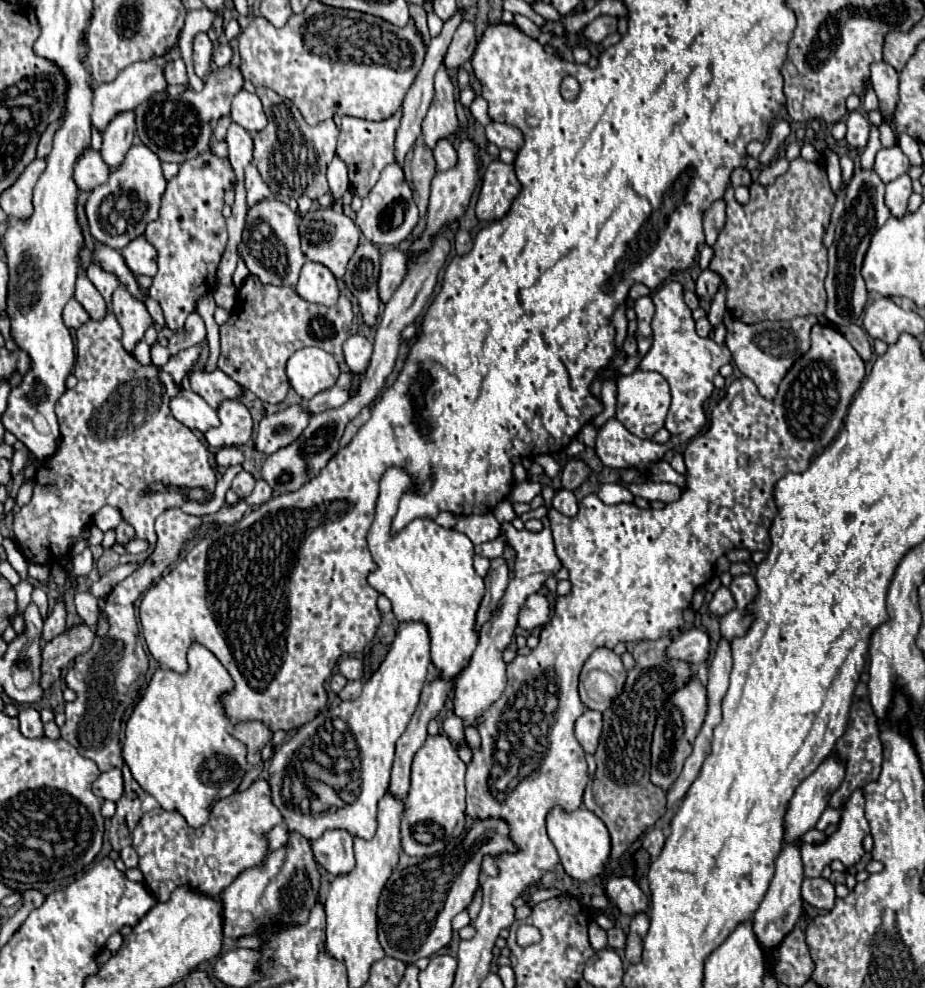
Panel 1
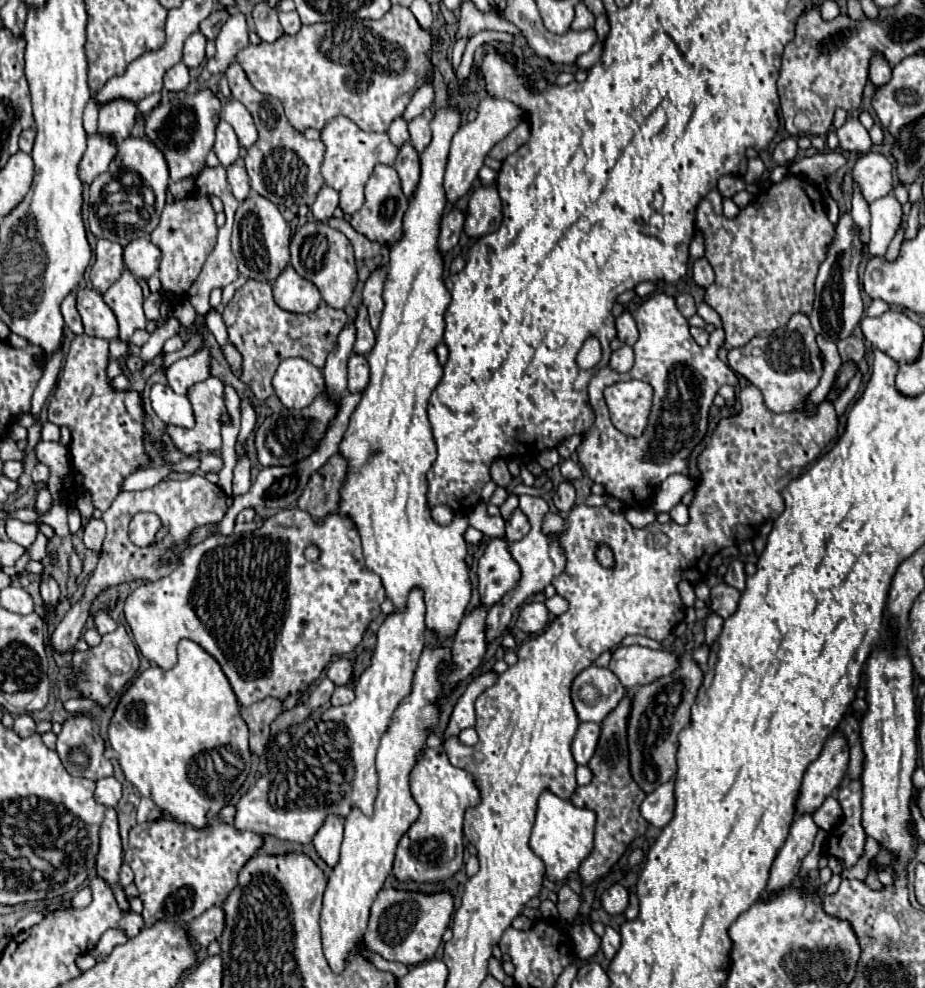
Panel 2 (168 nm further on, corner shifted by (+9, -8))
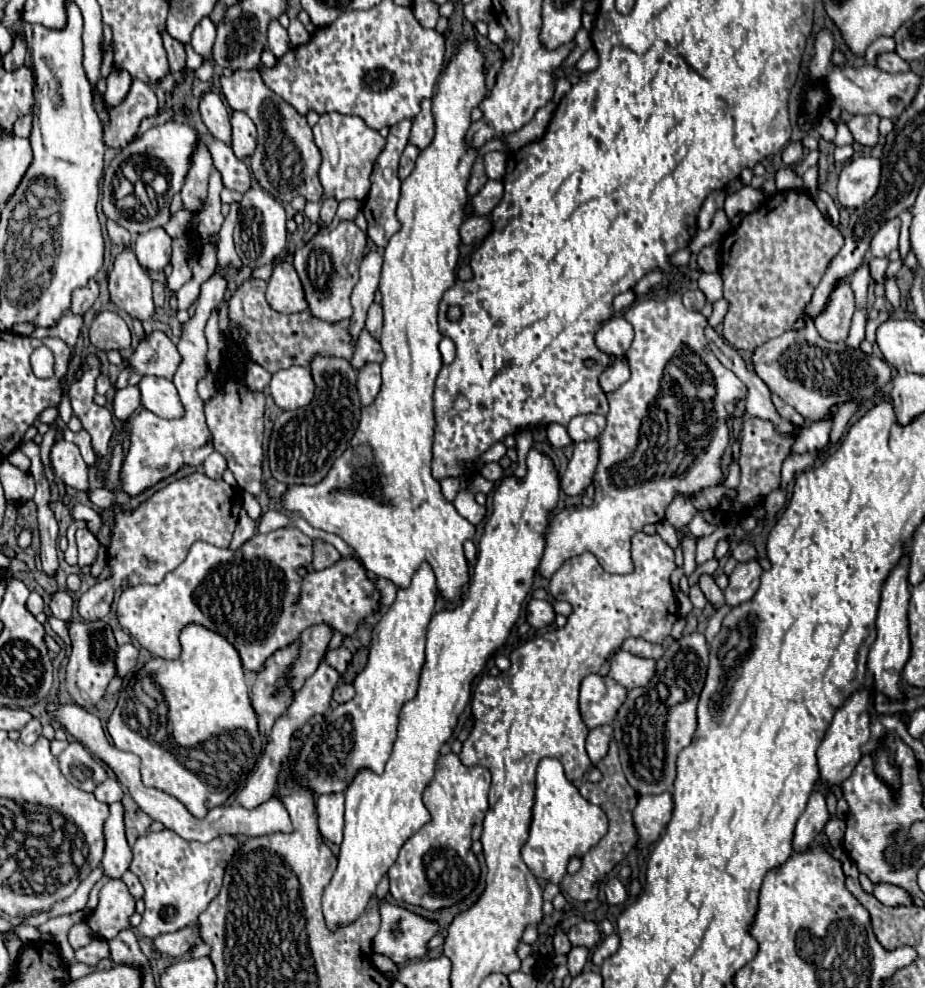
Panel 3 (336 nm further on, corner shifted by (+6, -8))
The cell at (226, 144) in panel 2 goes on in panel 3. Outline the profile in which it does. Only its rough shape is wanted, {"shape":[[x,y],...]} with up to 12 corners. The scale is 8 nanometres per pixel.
{"shape":[[205,93],[201,119],[213,139],[231,145],[229,111],[217,93]]}

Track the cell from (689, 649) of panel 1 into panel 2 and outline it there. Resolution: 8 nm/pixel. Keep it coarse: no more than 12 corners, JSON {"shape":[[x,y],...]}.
{"shape":[[640,645],[612,651],[610,671],[624,687],[670,675],[680,653]]}

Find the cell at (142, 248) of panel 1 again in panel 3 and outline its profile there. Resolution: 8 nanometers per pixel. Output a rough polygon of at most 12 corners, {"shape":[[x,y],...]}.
{"shape":[[165,229],[137,235],[137,261],[147,271],[163,271],[171,259]]}

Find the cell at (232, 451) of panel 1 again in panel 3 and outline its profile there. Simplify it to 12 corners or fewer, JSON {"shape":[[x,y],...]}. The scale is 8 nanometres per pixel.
{"shape":[[211,453],[203,463],[205,475],[221,479],[227,461],[219,453]]}

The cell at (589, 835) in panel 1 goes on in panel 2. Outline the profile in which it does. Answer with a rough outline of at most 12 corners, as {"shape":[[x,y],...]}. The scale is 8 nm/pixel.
{"shape":[[544,791],[530,849],[554,883],[590,855],[596,815]]}

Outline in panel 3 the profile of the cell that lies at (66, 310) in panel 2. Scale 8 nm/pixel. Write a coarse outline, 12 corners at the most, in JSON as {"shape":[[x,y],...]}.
{"shape":[[97,283],[73,291],[71,313],[85,315],[97,299]]}

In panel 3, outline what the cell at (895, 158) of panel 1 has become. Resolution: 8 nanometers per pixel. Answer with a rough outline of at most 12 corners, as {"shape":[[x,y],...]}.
{"shape":[[857,157],[843,167],[837,197],[865,205],[879,187],[881,161]]}

